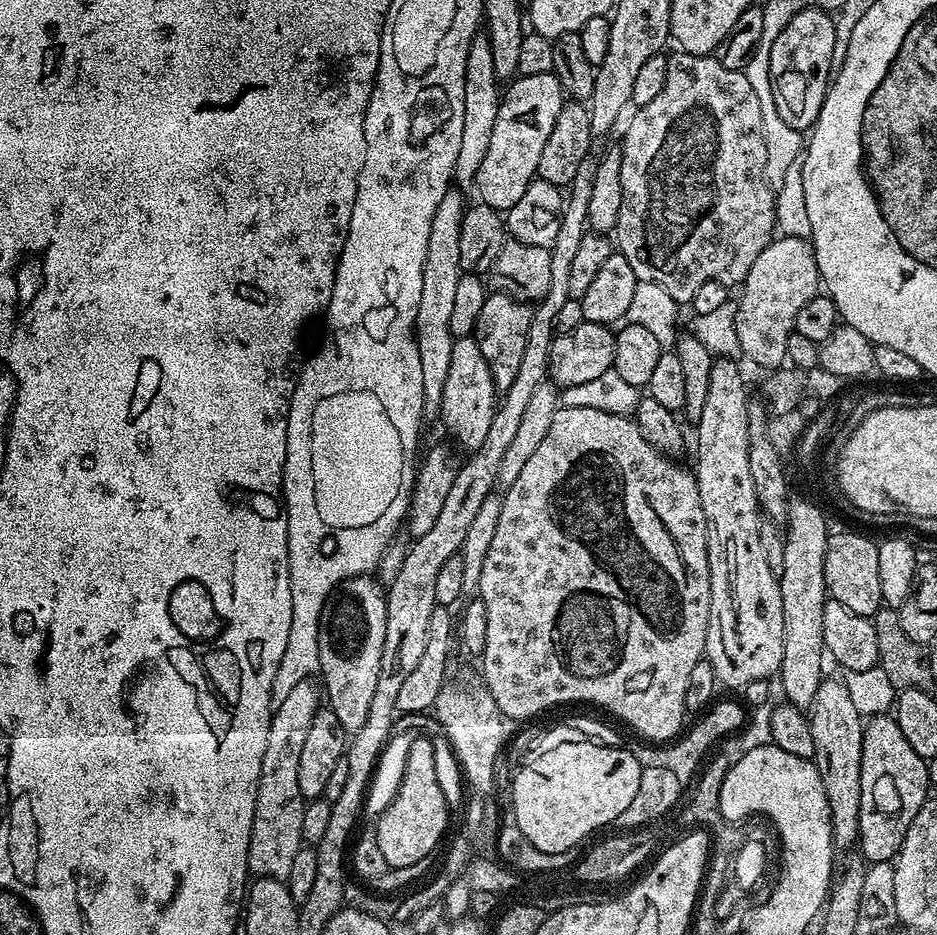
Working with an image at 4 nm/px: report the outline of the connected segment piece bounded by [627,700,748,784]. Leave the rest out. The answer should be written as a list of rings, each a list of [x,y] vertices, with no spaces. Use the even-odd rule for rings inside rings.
[[[737,700],[715,701],[697,720],[692,728],[691,726],[676,740],[664,744],[649,744],[638,740],[632,740],[627,743],[628,752],[634,755],[641,769],[643,768],[665,768],[671,770],[680,784],[686,784],[697,775],[701,764],[709,755],[708,750],[720,739],[723,741],[726,737],[737,733],[747,721],[747,711],[745,707]]]

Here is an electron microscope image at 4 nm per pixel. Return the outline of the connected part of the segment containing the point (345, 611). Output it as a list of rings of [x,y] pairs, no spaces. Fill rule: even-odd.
[[[375,575],[355,576],[340,583],[329,596],[320,620],[318,658],[319,675],[324,676],[322,692],[327,707],[342,722],[342,730],[349,734],[362,730],[370,701],[374,699],[378,670],[382,667],[382,642],[386,642],[387,601],[385,585]]]

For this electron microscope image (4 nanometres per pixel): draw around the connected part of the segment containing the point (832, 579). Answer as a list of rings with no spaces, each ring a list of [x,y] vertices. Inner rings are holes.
[[[833,531],[829,535],[824,577],[828,587],[827,595],[842,602],[846,610],[854,610],[854,614],[871,618],[884,604],[878,575],[878,543],[860,532]]]

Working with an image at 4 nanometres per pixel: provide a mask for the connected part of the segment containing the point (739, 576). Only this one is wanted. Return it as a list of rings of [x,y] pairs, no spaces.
[[[713,359],[710,370],[710,391],[706,393],[706,402],[702,405],[702,418],[695,421],[696,428],[696,465],[694,471],[698,482],[698,494],[702,498],[702,514],[706,514],[706,526],[708,527],[708,565],[710,566],[710,622],[706,626],[706,646],[704,647],[704,659],[710,662],[717,681],[728,688],[742,690],[750,682],[768,680],[775,677],[782,666],[782,594],[780,593],[780,581],[766,566],[766,558],[762,554],[762,538],[760,526],[762,516],[758,498],[754,498],[754,482],[750,475],[750,438],[748,437],[748,423],[746,422],[746,410],[750,393],[744,385],[744,376],[740,373],[741,365],[735,360]]]

